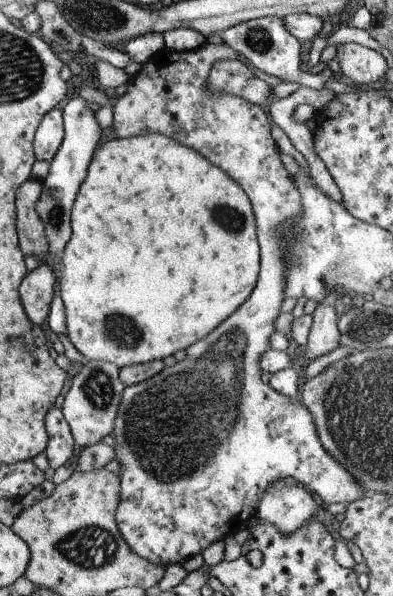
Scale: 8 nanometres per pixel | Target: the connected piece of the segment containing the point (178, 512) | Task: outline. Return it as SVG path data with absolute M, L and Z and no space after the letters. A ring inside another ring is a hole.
M208 42L202 43L198 48L192 50L176 52L167 49L165 46L161 50L157 50L140 65L139 70L129 77L125 82L126 91L117 98L117 101L111 108L112 111L112 128L116 139L125 139L128 137L135 137L136 135L156 134L162 135L166 138L172 139L174 142L180 143L185 147L195 150L202 158L205 158L212 166L219 168L228 178L231 178L248 197L251 211L253 212L255 231L257 243L259 246L259 271L257 279L248 295L248 298L241 305L232 311L214 330L211 330L204 338L197 340L194 344L187 346L184 350L186 356L184 360L176 363L171 367L164 367L158 374L152 376L148 380L124 387L121 392L120 402L114 419L112 432L110 436L116 439L116 447L113 448L114 458L120 463L119 471L116 473L119 476L119 501L115 510L115 521L122 538L126 544L131 548L133 553L140 555L142 558L154 563L155 565L175 564L183 561L183 558L191 557L193 554L201 553L209 544L223 540L230 534L236 534L239 530L247 528L248 520L252 518L254 509L256 508L259 496L263 496L263 490L267 489L274 481L282 481L286 476L294 478L295 482L304 484L308 487L310 492L314 492L316 496L323 501L323 506L332 504L334 502L348 502L351 503L356 499L365 497L365 490L362 485L352 476L349 475L341 464L338 464L320 444L317 437L316 427L313 423L312 415L308 409L299 403L299 398L285 397L275 390L270 388L268 383L261 379L261 368L259 365L260 356L266 349L270 349L268 345L268 338L270 334L275 332L274 320L280 313L281 300L286 297L284 292L285 287L285 267L287 264L283 259L283 255L287 252L284 248L285 240L282 236L283 229L289 228L289 223L296 219L301 212L301 198L300 193L297 192L296 187L291 181L290 175L284 169L280 161L280 153L274 140L270 137L271 123L269 116L264 108L251 105L249 102L230 95L208 95L205 91L206 75L209 73L210 67L218 61L227 61L228 59L240 59L240 55L233 51L228 45L224 43L212 44Z

